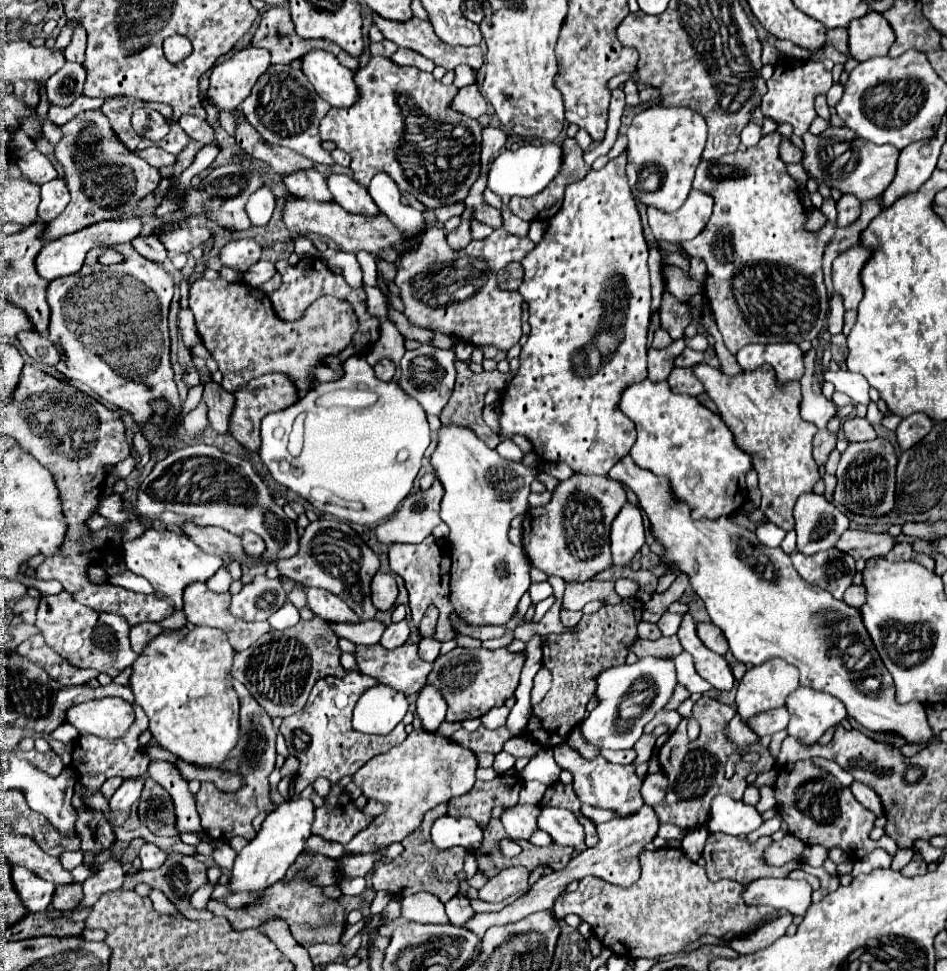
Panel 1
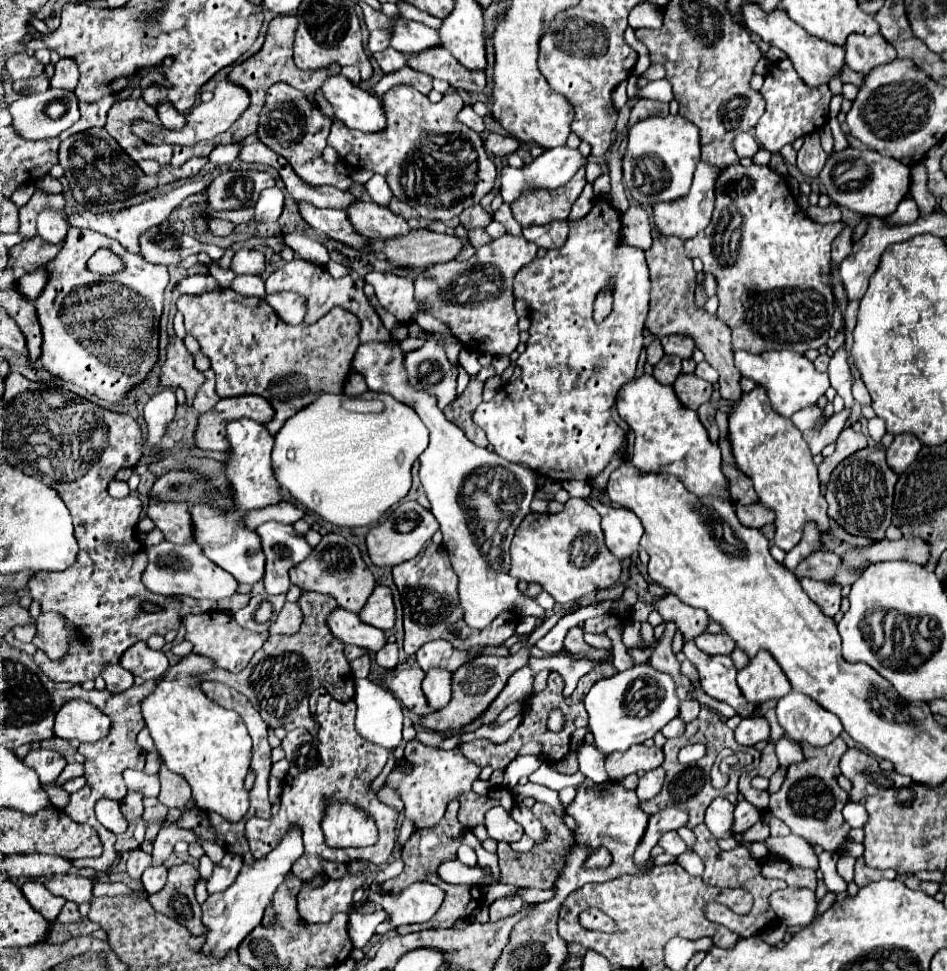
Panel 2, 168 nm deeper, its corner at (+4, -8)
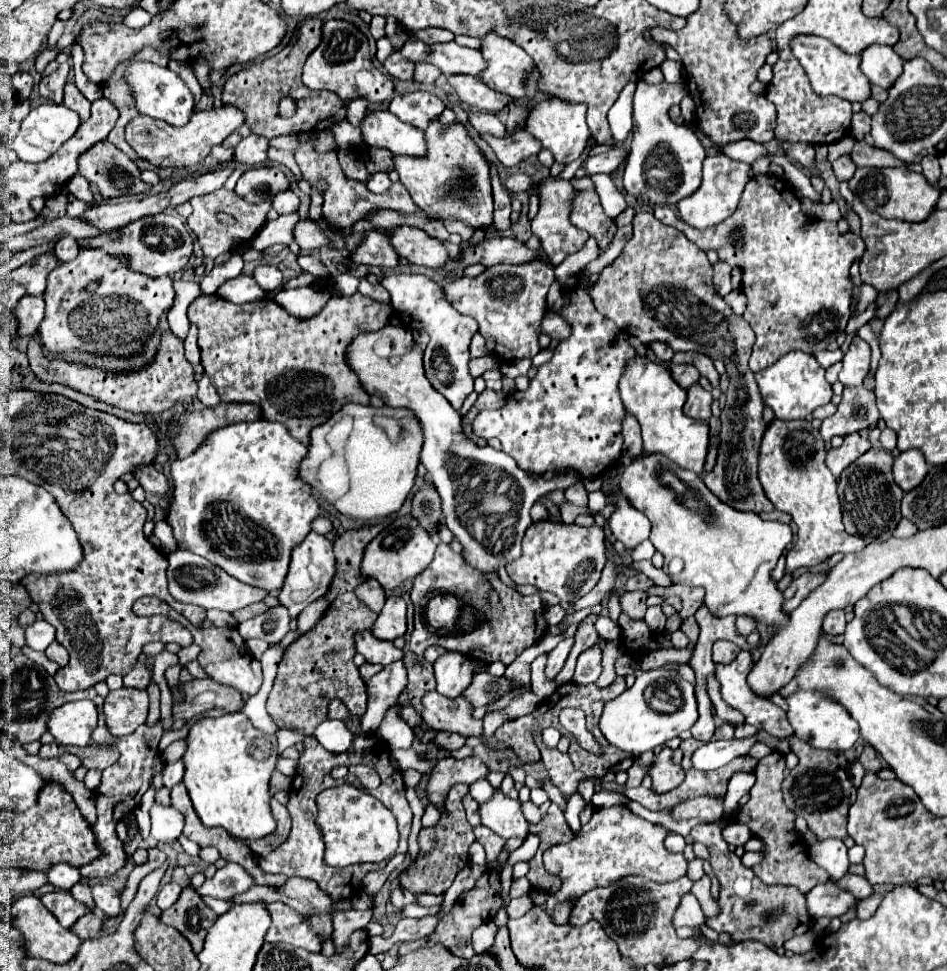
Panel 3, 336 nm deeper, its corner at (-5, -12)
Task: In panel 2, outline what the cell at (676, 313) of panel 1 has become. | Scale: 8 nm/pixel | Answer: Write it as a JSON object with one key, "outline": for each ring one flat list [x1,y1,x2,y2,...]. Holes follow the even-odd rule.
{"outline":[[669,335,661,339,663,349,667,355,677,355,681,359,691,359,695,343,691,337,681,337,681,335]]}

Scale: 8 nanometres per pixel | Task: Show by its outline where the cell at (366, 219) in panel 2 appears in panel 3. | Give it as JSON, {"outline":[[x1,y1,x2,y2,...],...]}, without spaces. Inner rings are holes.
{"outline":[[408,225,392,227,388,241,392,241,390,245,396,249,400,257,416,265,442,267,446,261,450,261,446,247,416,227,408,227]]}

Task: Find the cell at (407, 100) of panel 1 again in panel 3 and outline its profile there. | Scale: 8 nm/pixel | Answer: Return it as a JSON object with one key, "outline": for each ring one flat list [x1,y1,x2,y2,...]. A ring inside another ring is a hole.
{"outline":[[438,117,428,123,424,129,426,137,426,155,424,157,406,157,406,155,392,155,394,169,400,175,400,183,406,187,410,193,412,201,432,219,460,219,470,227,488,227,492,223,492,211,494,211,494,201,492,201,492,185,490,185,490,165,484,159,480,147,472,141,468,135,468,129,454,121,452,125,444,125]]}

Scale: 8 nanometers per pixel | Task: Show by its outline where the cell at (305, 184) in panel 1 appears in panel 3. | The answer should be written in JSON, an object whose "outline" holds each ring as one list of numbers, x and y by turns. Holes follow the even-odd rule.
{"outline":[[364,231,362,235,362,243,350,251,350,263,354,265,370,265,370,267,396,267,398,265,398,255,396,251,390,247,388,239,376,231]]}

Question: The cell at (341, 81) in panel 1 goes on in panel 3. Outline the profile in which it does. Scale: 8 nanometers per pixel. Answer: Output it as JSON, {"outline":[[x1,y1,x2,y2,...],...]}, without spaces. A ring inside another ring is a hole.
{"outline":[[386,109,366,111,360,129,364,143,370,147,384,147,392,153,404,155,424,155,422,129,400,121]]}

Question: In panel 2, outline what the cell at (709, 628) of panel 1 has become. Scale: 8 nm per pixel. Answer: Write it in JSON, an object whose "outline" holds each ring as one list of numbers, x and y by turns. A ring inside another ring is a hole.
{"outline":[[703,633,701,637,695,639,695,645,709,655,731,655,735,649,735,641,731,641,731,637,727,637,725,633,719,635]]}

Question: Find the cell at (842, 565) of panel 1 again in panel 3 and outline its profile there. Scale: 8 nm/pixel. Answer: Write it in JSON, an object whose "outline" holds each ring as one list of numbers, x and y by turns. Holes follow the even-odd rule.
{"outline":[[834,609,832,613,828,613,824,617,824,625,828,635,838,635,838,633,844,633,844,627,846,627,846,619,844,619,844,611,842,609]]}

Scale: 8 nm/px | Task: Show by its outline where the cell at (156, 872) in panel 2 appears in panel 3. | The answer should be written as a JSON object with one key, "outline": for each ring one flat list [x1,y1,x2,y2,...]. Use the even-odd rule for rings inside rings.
{"outline":[[176,883,164,885,164,887,160,889,160,893,158,893,158,907,160,907,160,909,172,907,172,905,176,903,176,899,180,897,180,891,182,891,182,887,176,885]]}

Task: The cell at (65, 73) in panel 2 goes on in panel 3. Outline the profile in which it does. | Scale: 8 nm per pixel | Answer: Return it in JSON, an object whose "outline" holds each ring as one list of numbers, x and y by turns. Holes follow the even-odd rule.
{"outline":[[66,83,66,89,64,89,64,105,72,107,76,113,80,113,80,119,86,121,92,103,82,95,82,91,74,83]]}

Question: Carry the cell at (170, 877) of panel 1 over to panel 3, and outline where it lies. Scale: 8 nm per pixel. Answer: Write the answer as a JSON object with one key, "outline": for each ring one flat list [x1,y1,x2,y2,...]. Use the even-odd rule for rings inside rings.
{"outline":[[188,885,182,889,178,901,170,909,162,911,160,919,178,929,192,943,192,949,200,953,204,937,216,921,216,913,202,901,202,897,198,897,196,889]]}

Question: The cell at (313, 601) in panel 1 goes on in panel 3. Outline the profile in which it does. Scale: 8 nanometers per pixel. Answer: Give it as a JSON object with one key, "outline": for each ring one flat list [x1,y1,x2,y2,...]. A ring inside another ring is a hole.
{"outline":[[366,629,366,631,358,631,358,633,354,635,354,641,356,641,356,651,362,653,368,663,388,665,388,663,392,663,392,661,402,659,402,651,396,649,396,647,392,645,392,641,376,639,368,629]]}

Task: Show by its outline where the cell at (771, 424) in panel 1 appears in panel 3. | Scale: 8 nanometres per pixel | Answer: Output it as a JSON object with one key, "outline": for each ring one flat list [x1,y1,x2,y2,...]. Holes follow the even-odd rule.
{"outline":[[774,419,762,437,758,455,758,477,766,497,776,509,792,515,798,525,798,541,786,553,786,571,800,567,814,567,834,553,858,553,864,549,860,537,852,537,844,531,842,509,836,495,836,479,824,463,826,447,810,421,780,421]]}

